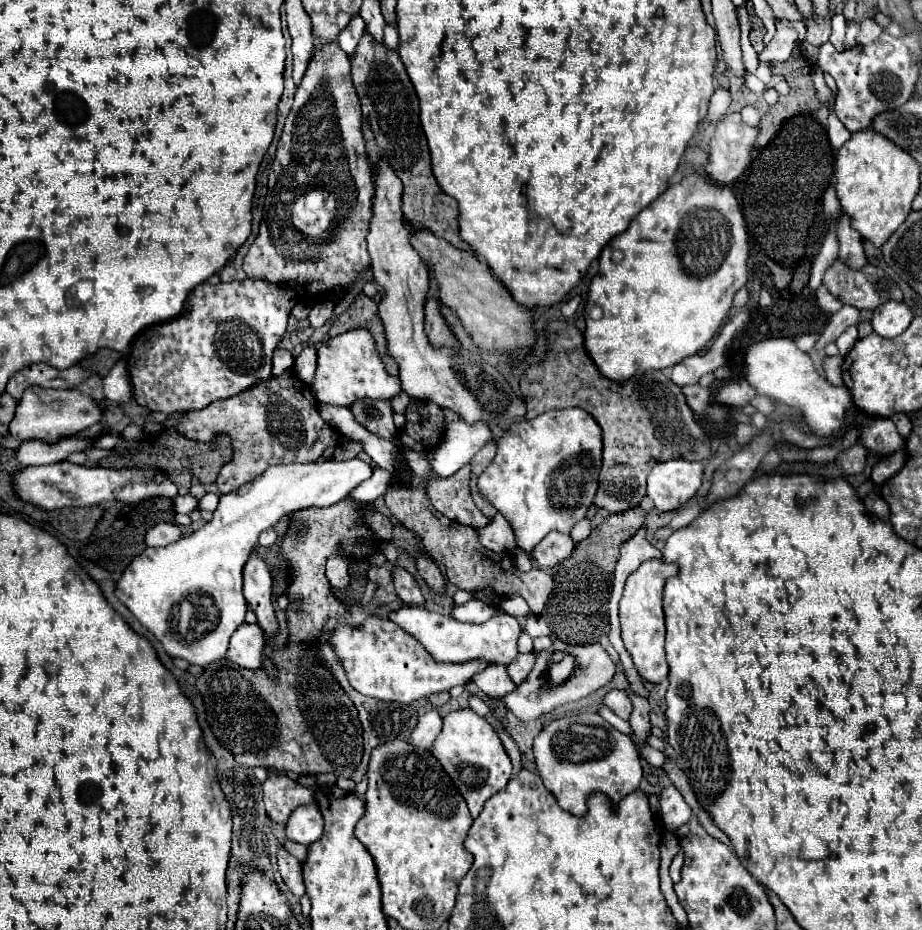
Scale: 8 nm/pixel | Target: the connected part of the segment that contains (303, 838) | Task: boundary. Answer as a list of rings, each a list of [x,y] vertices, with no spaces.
[[[317,804],[309,806],[297,806],[297,810],[291,812],[291,818],[285,824],[287,838],[299,844],[313,844],[323,834],[323,816],[317,808]]]

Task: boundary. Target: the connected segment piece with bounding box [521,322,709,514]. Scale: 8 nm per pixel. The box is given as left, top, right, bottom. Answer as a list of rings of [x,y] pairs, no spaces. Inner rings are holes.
[[[549,322],[549,352],[539,366],[529,366],[521,376],[521,394],[527,406],[527,420],[535,418],[547,410],[559,408],[583,408],[587,410],[597,424],[603,428],[603,466],[599,476],[599,490],[595,494],[595,506],[609,510],[611,514],[619,514],[629,510],[631,506],[639,506],[643,496],[647,494],[647,474],[665,460],[699,460],[699,448],[709,448],[709,440],[705,432],[695,424],[695,416],[685,402],[685,396],[679,386],[675,386],[663,370],[639,372],[631,380],[615,382],[599,372],[589,352],[585,350],[585,338],[575,326],[565,326],[563,322]]]

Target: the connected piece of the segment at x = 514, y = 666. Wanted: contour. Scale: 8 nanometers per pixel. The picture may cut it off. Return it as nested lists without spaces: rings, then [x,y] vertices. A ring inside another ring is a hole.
[[[519,654],[509,666],[507,666],[507,672],[511,676],[511,680],[515,684],[519,682],[525,682],[527,680],[527,674],[531,672],[531,666],[535,666],[535,654]]]

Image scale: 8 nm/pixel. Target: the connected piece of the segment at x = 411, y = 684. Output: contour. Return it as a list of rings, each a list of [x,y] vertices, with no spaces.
[[[369,618],[361,628],[349,628],[345,624],[339,624],[333,632],[331,642],[345,666],[351,686],[357,692],[377,700],[389,700],[399,704],[411,704],[413,700],[427,698],[457,684],[463,686],[475,674],[483,672],[489,666],[481,660],[461,664],[437,664],[427,654],[427,650],[419,642],[415,642],[415,638],[411,638],[391,620],[383,618]]]

